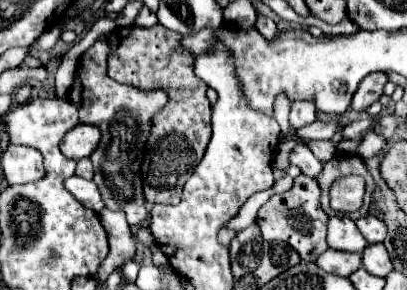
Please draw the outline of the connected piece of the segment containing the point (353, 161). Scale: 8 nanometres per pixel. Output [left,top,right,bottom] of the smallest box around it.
[317,153,375,217]

